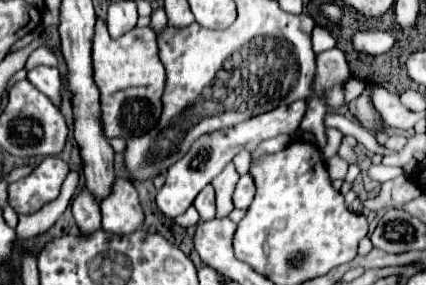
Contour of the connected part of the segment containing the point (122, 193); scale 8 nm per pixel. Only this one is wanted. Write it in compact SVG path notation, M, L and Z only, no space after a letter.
M117 177L113 193L101 201L101 215L103 229L117 235L131 235L143 225L145 213L139 205L137 189L129 179Z

